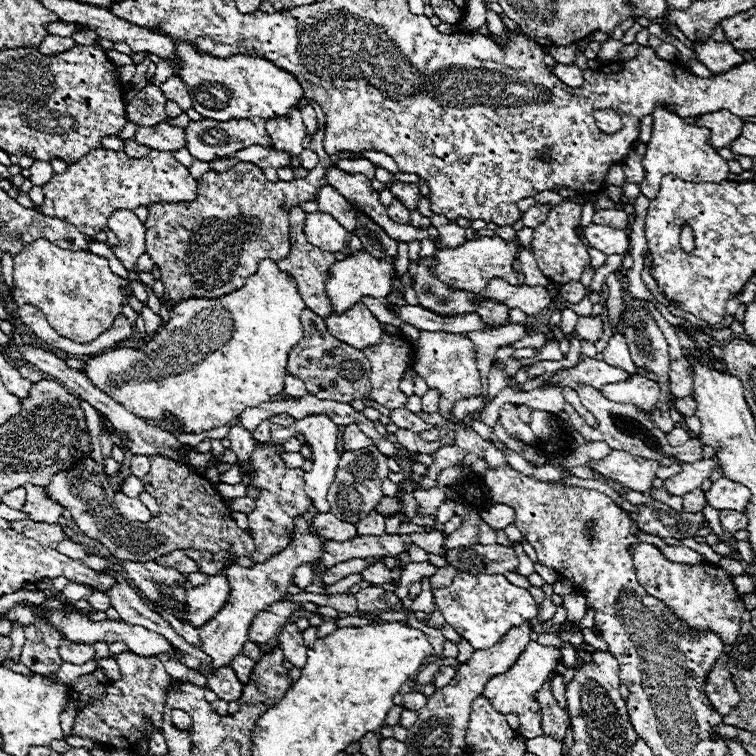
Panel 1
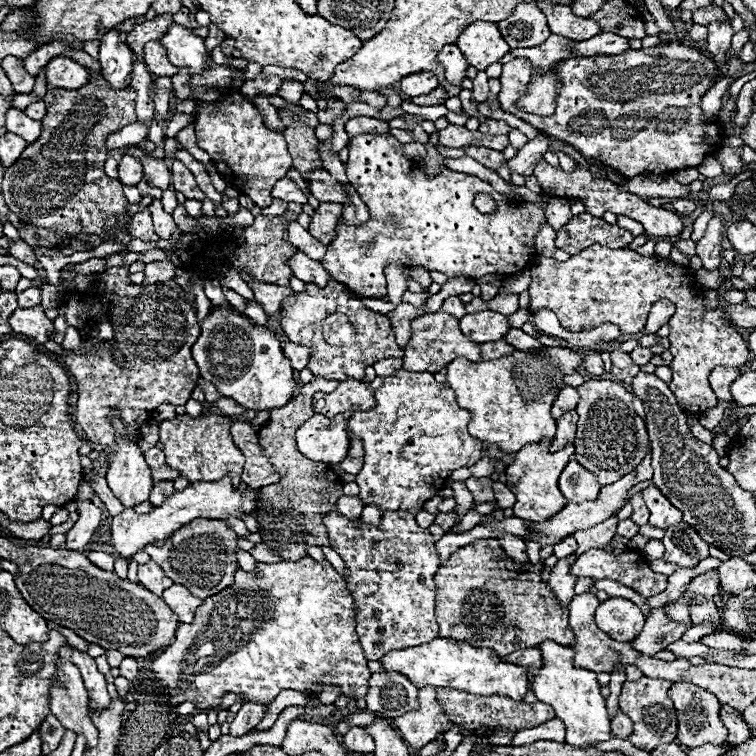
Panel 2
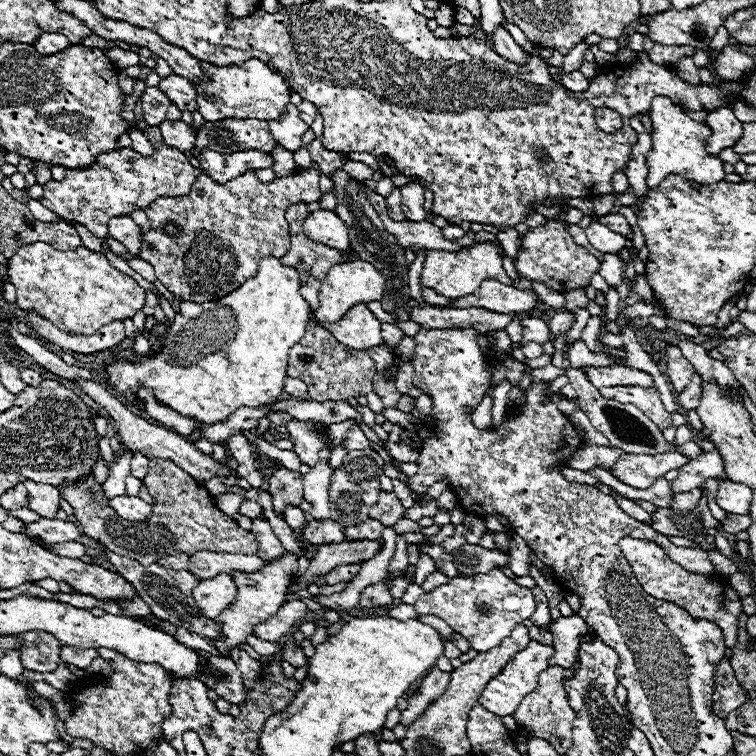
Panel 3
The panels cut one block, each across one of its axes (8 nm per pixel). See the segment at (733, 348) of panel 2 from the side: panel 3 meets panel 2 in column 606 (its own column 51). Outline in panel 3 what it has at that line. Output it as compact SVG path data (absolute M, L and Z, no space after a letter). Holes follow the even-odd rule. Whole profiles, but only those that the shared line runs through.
M34 242L34 244L22 244L12 258L8 258L8 280L16 288L16 304L22 310L38 312L42 318L50 320L60 330L72 332L72 334L94 334L100 326L110 324L114 320L126 320L132 318L136 312L140 312L146 304L146 290L136 284L130 276L118 272L108 264L108 260L94 250L88 250L84 246L78 246L74 250L56 250L48 246L46 242Z

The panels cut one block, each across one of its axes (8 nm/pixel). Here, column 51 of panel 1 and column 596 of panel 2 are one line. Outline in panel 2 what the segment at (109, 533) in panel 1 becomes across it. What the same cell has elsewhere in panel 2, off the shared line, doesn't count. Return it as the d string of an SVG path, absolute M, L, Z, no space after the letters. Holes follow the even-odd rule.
M570 460L560 474L560 490L568 502L588 502L598 498L600 484L596 482L594 474L582 468L576 460Z

